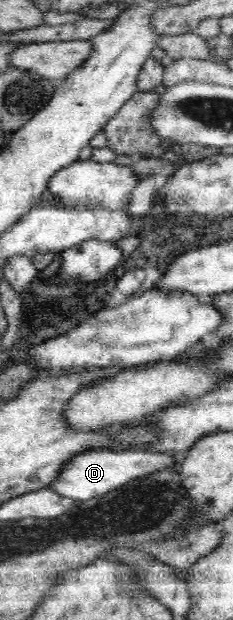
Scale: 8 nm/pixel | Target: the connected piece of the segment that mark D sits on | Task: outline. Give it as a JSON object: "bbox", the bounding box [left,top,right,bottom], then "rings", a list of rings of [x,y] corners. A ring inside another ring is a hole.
{"bbox":[50,449,187,502],"rings":[[[96,449],[95,451],[81,452],[79,456],[71,458],[63,466],[58,479],[50,484],[53,491],[63,497],[73,497],[81,502],[89,500],[93,496],[103,496],[115,488],[129,485],[133,480],[146,479],[147,476],[155,475],[159,470],[171,470],[172,467],[180,466],[185,460],[187,452],[177,454],[151,453],[145,451],[111,452],[109,449]]]}

